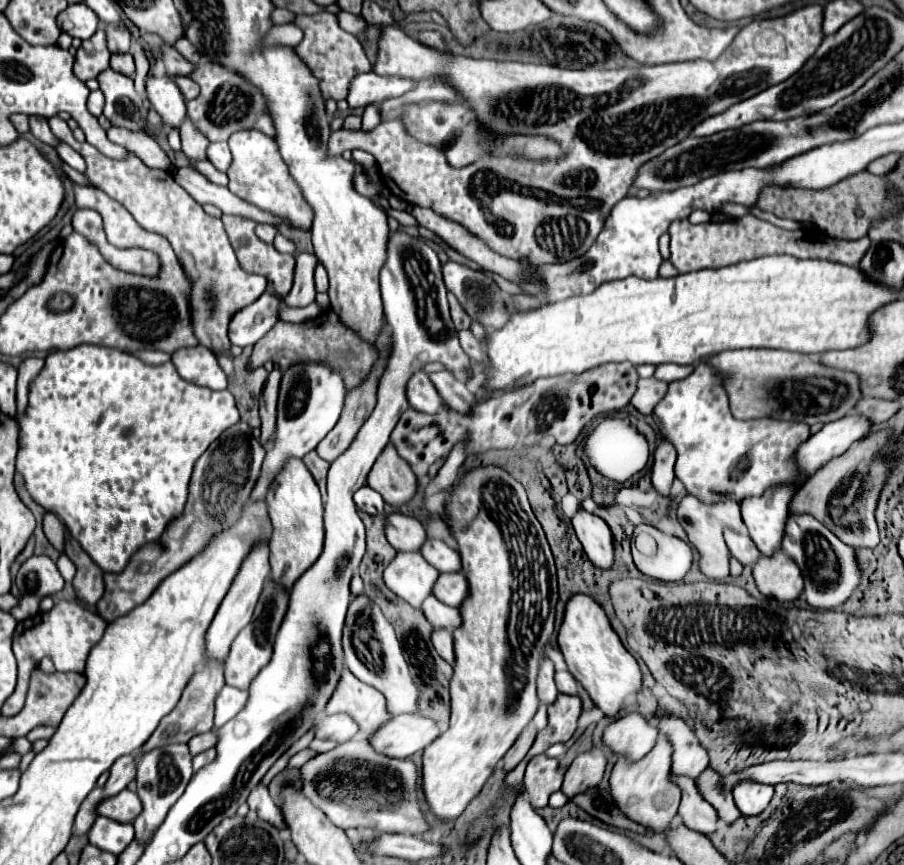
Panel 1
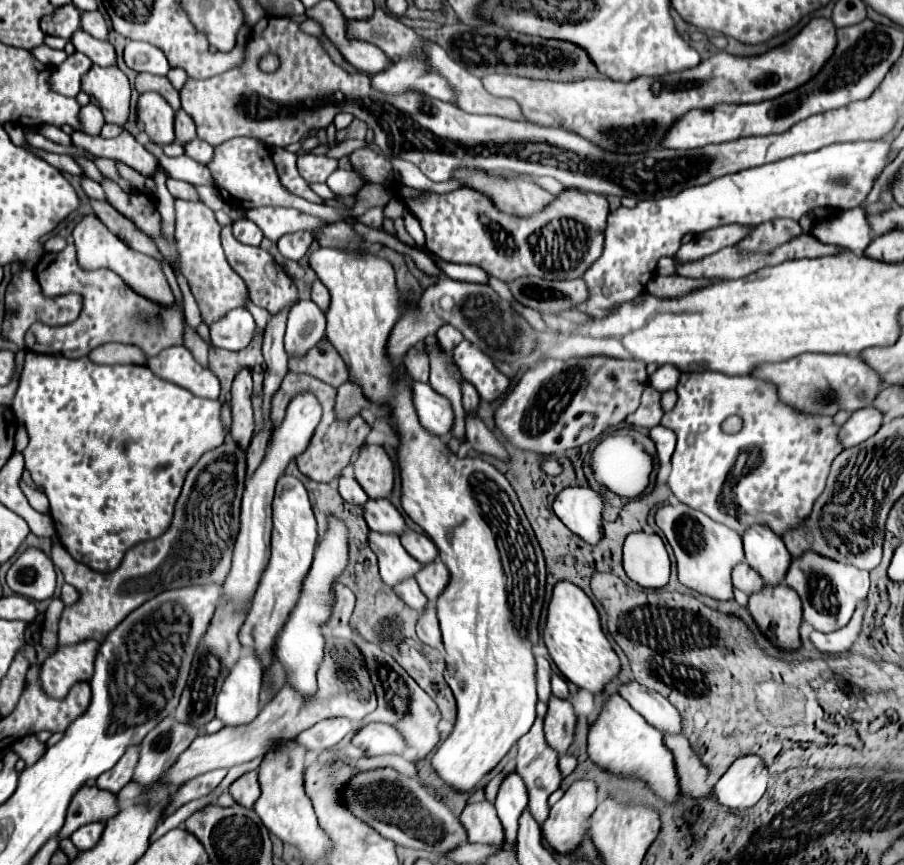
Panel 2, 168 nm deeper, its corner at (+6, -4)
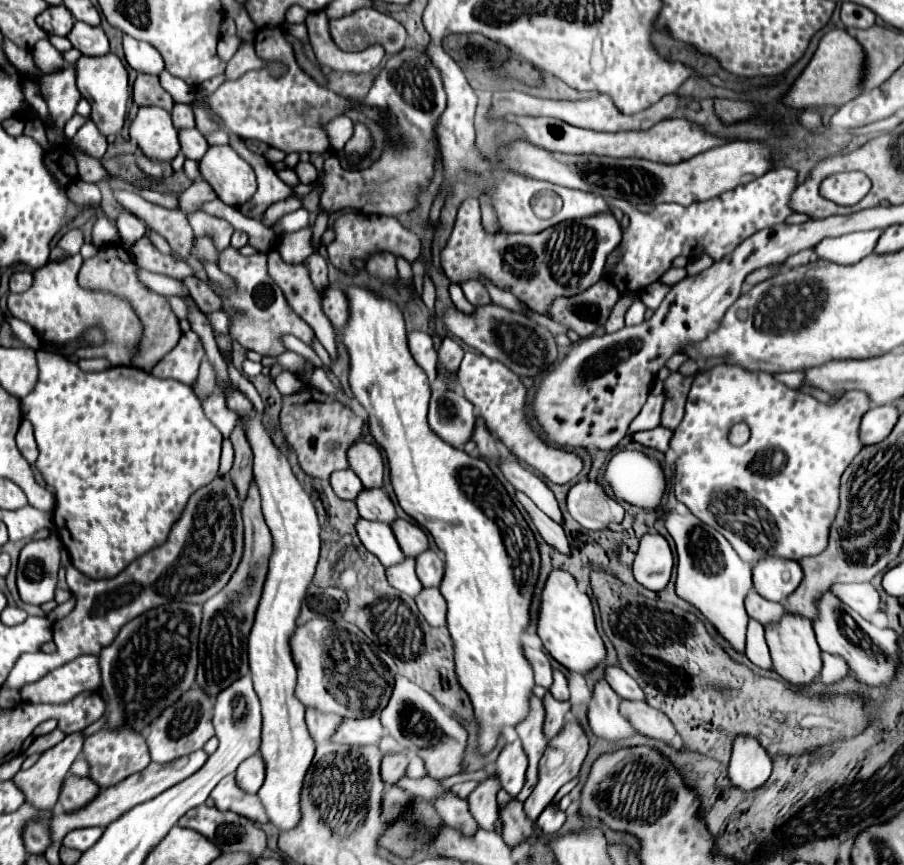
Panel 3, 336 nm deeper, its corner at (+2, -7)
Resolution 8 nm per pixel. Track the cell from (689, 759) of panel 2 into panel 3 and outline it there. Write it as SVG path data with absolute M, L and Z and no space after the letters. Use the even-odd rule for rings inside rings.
M621 700L621 714L631 720L631 724L637 728L637 732L641 732L653 740L661 740L667 746L675 746L679 752L683 750L683 744L679 740L675 726L671 724L671 720L663 712L651 708L647 702Z

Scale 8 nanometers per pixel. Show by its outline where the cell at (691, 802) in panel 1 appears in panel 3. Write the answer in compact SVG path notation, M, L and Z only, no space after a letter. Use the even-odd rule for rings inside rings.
M605 680L595 684L593 698L589 702L589 726L595 736L607 742L617 742L637 734L633 724L629 724L629 718L621 716L619 704L621 696L617 696L617 692Z

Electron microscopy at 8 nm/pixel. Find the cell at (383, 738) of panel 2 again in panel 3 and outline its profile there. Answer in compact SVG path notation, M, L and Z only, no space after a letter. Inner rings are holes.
M361 718L361 720L345 720L337 734L333 736L333 742L339 744L379 744L379 740L385 736L383 726L379 718Z

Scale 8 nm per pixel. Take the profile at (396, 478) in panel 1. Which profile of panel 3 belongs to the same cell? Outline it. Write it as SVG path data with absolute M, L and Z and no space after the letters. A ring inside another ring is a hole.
M357 442L347 452L349 468L361 478L363 486L367 490L381 488L383 486L383 456L375 444L369 442Z

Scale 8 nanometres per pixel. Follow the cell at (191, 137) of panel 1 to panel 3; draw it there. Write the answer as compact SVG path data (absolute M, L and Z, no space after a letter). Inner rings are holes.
M175 104L175 108L171 110L171 116L173 116L173 124L177 130L195 128L195 116L189 104Z

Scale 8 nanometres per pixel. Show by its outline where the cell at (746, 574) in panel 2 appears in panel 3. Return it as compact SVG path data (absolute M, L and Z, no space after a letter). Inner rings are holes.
M751 590L749 596L745 598L745 608L747 608L747 614L761 624L777 622L777 618L783 614L781 604L775 604L771 600L763 600L755 590Z

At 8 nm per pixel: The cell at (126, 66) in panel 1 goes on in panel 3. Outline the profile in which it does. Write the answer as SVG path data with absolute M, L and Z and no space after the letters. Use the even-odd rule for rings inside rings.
M75 22L73 30L67 36L81 54L85 56L105 56L109 54L109 40L101 26L87 26L83 22Z

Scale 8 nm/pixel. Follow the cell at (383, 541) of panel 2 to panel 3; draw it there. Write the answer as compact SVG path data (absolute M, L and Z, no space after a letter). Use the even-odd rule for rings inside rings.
M359 518L357 534L359 534L363 546L371 554L375 554L385 568L391 568L393 564L401 564L401 560L405 560L405 554L401 552L397 538L389 524L369 522L369 520Z

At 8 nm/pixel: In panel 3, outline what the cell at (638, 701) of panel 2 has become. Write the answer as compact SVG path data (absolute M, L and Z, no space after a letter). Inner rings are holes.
M611 666L605 670L605 680L609 682L609 686L625 700L641 700L645 702L645 692L641 692L639 684L621 668Z

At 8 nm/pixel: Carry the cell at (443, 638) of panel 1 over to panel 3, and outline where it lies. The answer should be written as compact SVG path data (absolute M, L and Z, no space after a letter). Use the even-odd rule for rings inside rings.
M425 588L421 590L421 594L415 598L419 612L423 614L423 618L433 626L433 628L441 628L445 626L445 600L439 592L439 588Z

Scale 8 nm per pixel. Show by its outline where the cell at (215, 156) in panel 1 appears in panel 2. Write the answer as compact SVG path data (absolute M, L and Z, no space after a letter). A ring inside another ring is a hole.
M195 139L195 141L185 143L183 149L185 149L185 153L187 153L191 159L195 159L195 161L199 161L199 163L203 163L203 165L207 165L207 163L211 161L211 157L213 157L213 147L211 147L209 143L201 141L201 139Z

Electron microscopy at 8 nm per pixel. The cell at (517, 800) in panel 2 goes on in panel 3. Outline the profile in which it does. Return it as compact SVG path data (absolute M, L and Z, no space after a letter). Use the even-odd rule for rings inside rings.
M515 740L503 748L495 762L495 772L501 782L501 788L509 796L517 796L525 784L525 770L527 770L527 756L521 748L521 742Z

